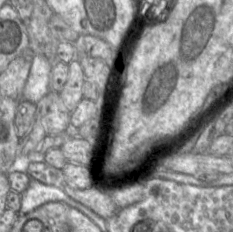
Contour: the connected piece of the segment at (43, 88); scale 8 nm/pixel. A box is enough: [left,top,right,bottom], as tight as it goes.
[22,54,52,104]

